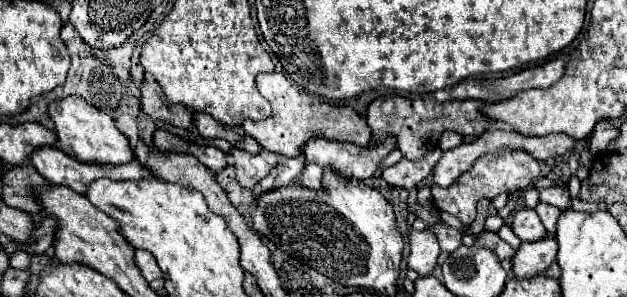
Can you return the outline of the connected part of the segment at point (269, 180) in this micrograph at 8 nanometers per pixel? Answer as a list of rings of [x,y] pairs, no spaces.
[[[303,151],[299,157],[295,159],[281,159],[279,165],[275,165],[275,169],[271,169],[271,173],[255,185],[253,193],[261,193],[261,191],[269,191],[269,189],[275,189],[275,187],[281,187],[281,185],[287,185],[289,181],[295,181],[299,177],[299,173],[303,171],[303,165],[305,165],[305,157],[303,157]]]

